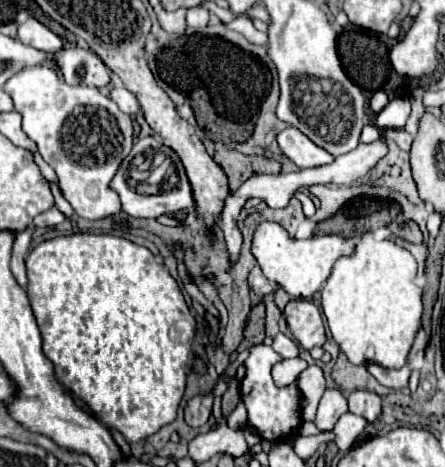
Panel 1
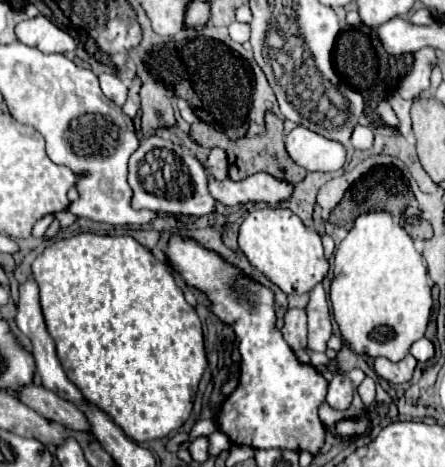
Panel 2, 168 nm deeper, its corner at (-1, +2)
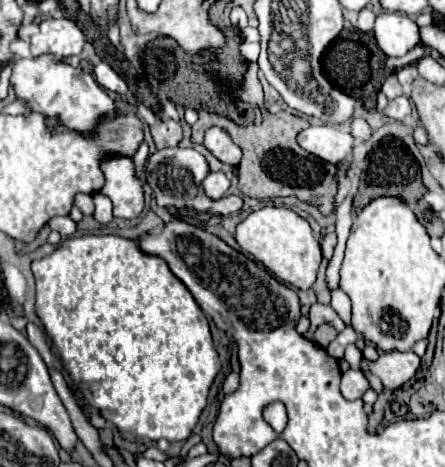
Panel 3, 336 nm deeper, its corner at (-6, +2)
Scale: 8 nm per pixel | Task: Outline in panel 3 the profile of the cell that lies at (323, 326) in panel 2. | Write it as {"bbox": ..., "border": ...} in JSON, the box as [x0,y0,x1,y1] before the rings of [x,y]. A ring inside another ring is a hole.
{"bbox":[321,232,337,260],"border":[[[330,232],[324,235],[324,239],[321,244],[322,255],[327,260],[330,260],[335,246],[337,244],[337,235],[335,232]]]}

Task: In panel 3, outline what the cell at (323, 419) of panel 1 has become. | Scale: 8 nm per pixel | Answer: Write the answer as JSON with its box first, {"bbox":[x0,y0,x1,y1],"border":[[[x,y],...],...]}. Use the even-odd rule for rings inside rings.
{"bbox":[340,370,368,400],"border":[[[348,370],[342,374],[342,384],[340,384],[340,392],[346,400],[356,400],[362,398],[362,394],[368,390],[368,380],[364,378],[364,374],[360,370]]]}

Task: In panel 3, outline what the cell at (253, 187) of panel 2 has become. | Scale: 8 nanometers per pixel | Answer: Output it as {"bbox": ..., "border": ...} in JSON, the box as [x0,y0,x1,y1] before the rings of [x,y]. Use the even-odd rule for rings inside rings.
{"bbox":[204,172,230,198],"border":[[[210,172],[204,180],[204,190],[212,198],[222,198],[230,188],[230,180],[222,172]]]}

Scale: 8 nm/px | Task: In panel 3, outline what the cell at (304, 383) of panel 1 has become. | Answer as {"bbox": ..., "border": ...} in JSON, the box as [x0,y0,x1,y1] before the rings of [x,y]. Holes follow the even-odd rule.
{"bbox":[364,352,420,392],"border":[[[382,352],[376,362],[364,364],[374,376],[382,380],[384,392],[404,386],[420,368],[420,358],[410,352]]]}

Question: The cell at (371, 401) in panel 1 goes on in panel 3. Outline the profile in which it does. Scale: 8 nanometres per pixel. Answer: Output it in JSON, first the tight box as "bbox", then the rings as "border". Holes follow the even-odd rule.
{"bbox":[343,343,361,370],"border":[[[353,343],[347,346],[343,358],[349,363],[350,368],[360,370],[361,356],[361,351]]]}

